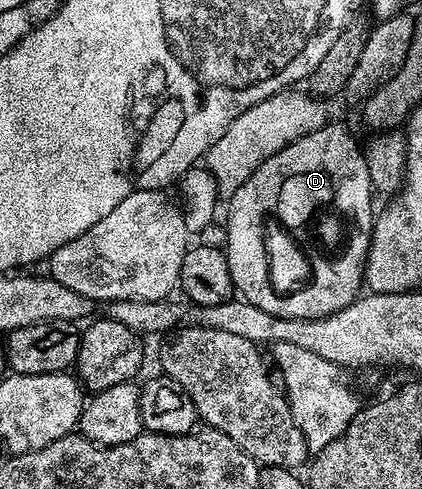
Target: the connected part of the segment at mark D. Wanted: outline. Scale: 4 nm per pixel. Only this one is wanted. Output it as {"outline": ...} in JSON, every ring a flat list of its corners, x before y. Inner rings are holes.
{"outline":[[328,122,321,130,313,130,309,134,305,134,301,138,297,138,297,142,293,142,289,146,285,146,285,150,281,150,277,154,273,154,273,158,269,158,265,162,261,162,261,166,257,166,257,170,245,182,245,186,241,186,237,190,237,194,230,197,227,208,227,217,225,223,227,225,227,261,229,262,229,274,235,281,235,292,241,294,242,299,251,301,253,306,258,308,266,308,269,314,274,316,296,316,298,318,325,318,339,311,342,308,348,308,354,300,360,297,360,287,364,287,363,269,367,266,367,253,371,249,371,229,373,227,373,212,371,216,371,196,373,197,373,189,370,180,369,166,365,162,365,152,362,147,355,148,355,144,351,140,347,140,347,132,341,125,335,122],[270,216,276,216,281,223,287,227,287,256,275,256,271,260,271,264,267,261,267,239,270,238,271,232,267,229,267,219],[339,216,343,216,343,220,347,220,347,224,343,224,343,228,347,228,347,244,343,244,343,248,335,248,335,236,339,236],[315,232,323,232,323,236,327,236,327,248,323,248,323,244,319,244,319,240,315,240]]}

